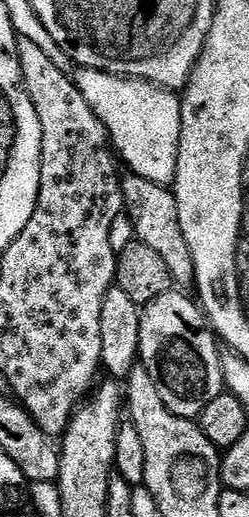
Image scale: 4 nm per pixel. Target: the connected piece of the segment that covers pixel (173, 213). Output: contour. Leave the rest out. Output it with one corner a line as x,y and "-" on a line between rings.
131,174
123,180
123,203
126,215
131,215
131,224
139,235
136,236
138,243
157,250
158,256
165,261
165,266
169,266
172,281
194,281
195,267
189,254
189,246
185,242
185,234
181,234
174,191
170,187
154,184

